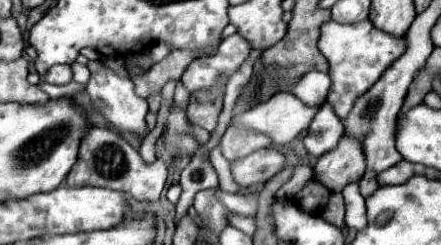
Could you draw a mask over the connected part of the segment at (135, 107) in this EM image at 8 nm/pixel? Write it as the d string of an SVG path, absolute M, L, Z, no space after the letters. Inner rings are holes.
M89 61L89 69L91 69L91 79L87 83L87 95L93 103L93 107L97 109L97 113L111 123L117 131L121 133L131 133L135 135L139 141L143 141L143 137L149 133L145 115L147 115L147 101L139 99L133 91L133 81L127 77L117 77L109 67L105 67L101 61Z

